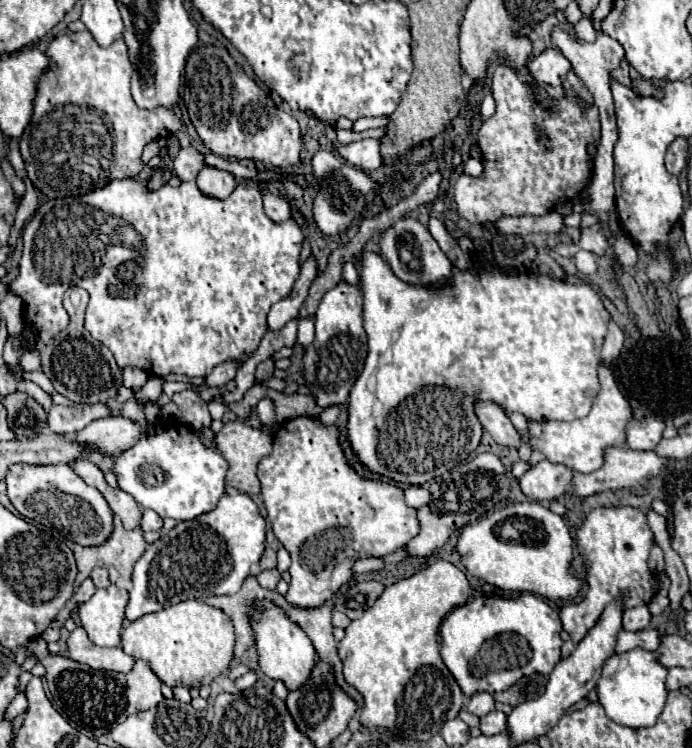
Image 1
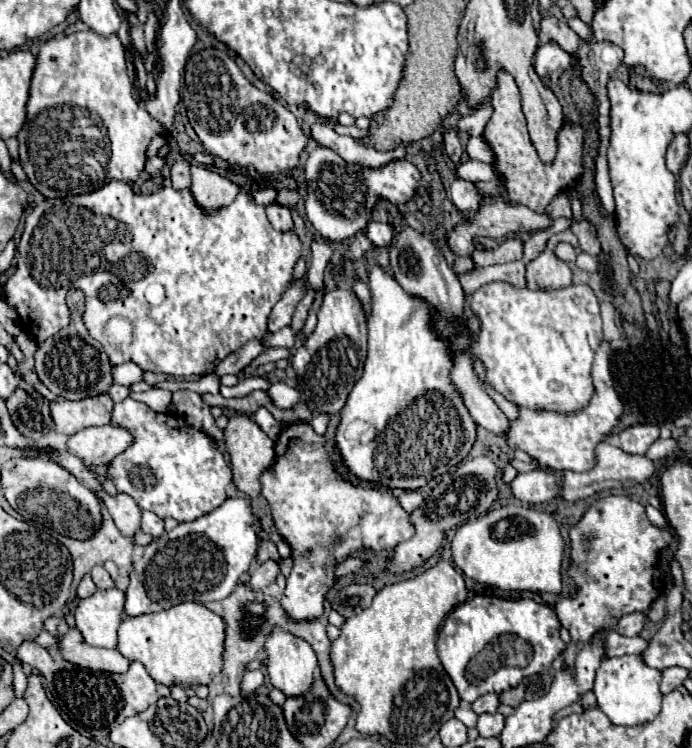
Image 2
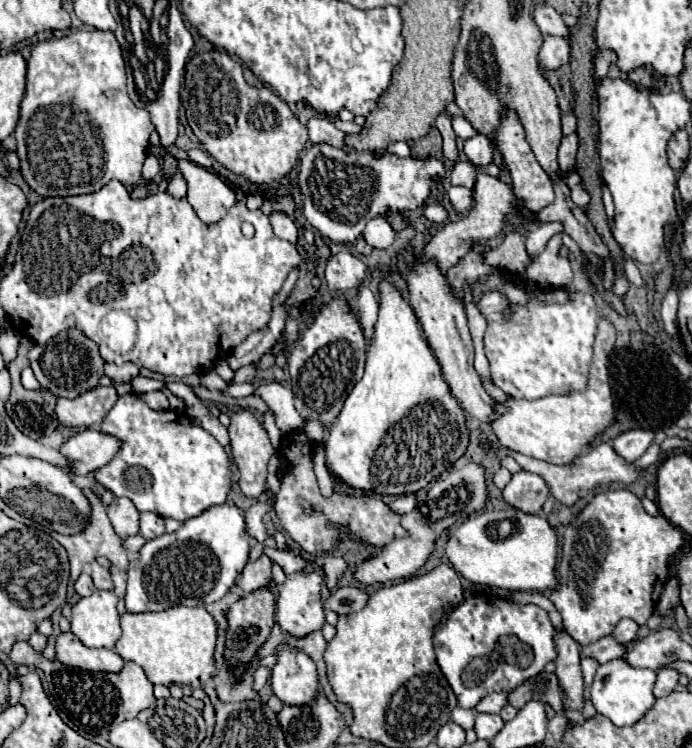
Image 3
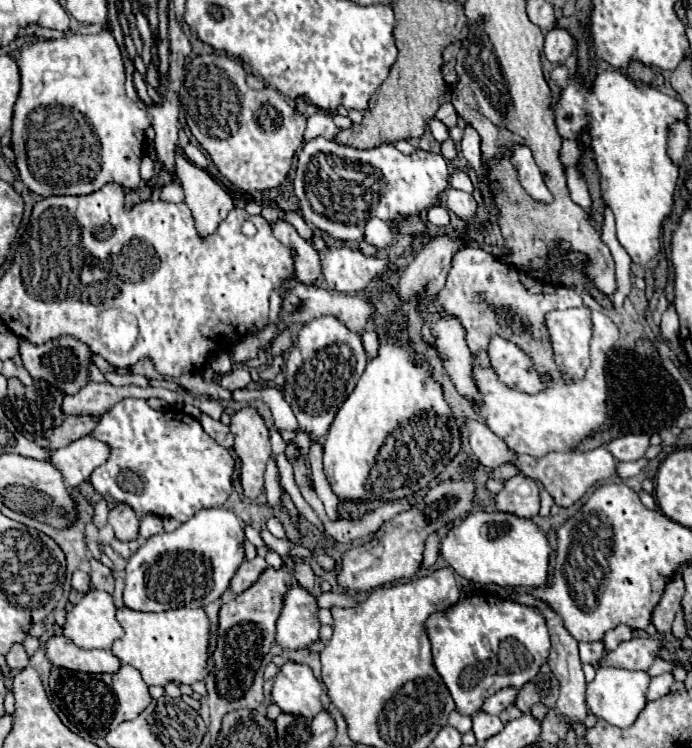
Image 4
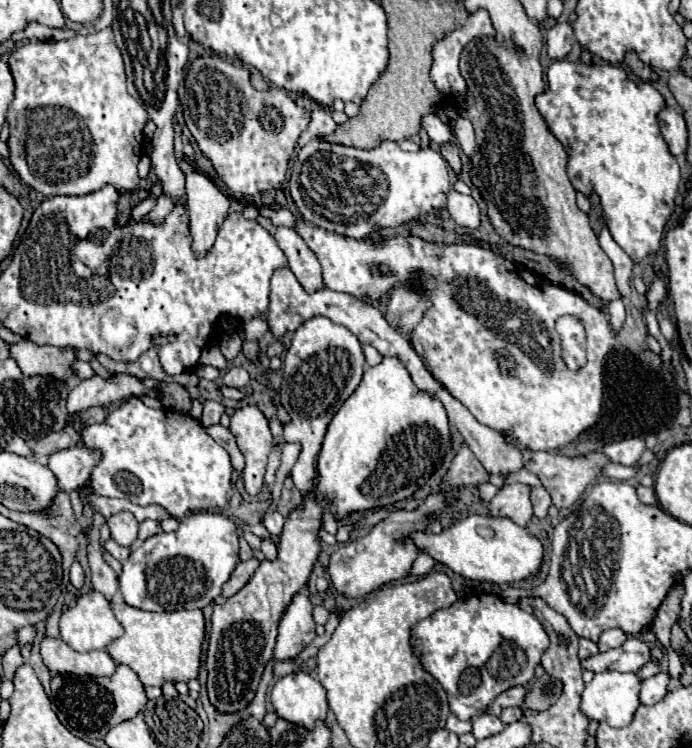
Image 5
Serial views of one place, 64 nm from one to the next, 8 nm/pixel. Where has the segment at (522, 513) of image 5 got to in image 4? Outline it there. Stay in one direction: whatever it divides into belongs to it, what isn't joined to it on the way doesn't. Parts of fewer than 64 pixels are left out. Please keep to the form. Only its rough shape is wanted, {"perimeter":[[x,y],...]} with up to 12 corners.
{"perimeter":[[514,476],[496,494],[496,506],[520,518],[540,510],[540,486]]}

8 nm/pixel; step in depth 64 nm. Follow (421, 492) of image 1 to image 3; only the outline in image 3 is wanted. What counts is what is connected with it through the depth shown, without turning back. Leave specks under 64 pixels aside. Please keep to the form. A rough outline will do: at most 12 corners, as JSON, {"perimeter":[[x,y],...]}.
{"perimeter":[[414,494],[386,496],[390,508],[408,514],[416,508]]}

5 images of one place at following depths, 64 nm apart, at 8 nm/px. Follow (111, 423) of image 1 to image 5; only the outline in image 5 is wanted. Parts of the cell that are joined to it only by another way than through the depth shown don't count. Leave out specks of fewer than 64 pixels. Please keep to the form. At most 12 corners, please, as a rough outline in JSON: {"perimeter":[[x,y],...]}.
{"perimeter":[[84,442],[48,458],[64,492],[82,486],[100,462]]}

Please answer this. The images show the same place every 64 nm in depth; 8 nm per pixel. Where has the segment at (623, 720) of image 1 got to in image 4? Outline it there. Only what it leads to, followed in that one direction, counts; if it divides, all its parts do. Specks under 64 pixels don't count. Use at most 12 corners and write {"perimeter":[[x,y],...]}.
{"perimeter":[[600,666],[588,710],[628,728],[648,704],[648,672]]}

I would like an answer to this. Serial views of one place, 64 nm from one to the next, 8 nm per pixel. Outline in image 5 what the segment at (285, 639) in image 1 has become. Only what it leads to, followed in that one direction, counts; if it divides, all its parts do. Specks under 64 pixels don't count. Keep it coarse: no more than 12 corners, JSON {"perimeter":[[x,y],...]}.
{"perimeter":[[302,668],[270,700],[280,718],[310,730],[328,712],[324,686]]}

